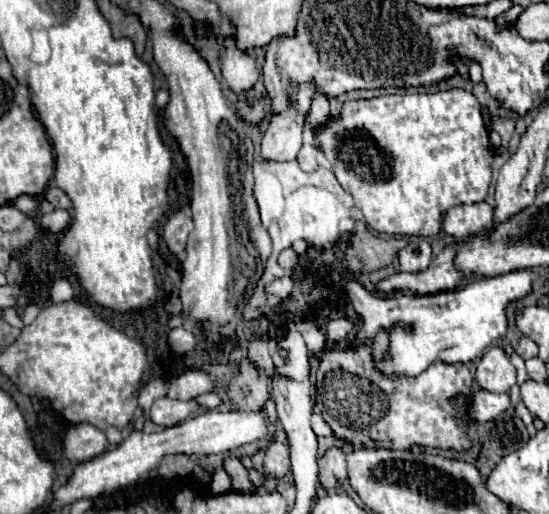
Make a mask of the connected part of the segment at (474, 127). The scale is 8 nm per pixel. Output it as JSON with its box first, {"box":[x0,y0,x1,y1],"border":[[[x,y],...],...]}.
{"box":[314,90,494,238],"border":[[[448,90],[448,92],[436,92],[436,94],[408,94],[408,96],[386,94],[386,96],[370,98],[370,100],[348,100],[348,102],[344,102],[340,120],[330,120],[328,126],[324,126],[324,128],[320,128],[320,130],[314,132],[314,144],[324,152],[326,160],[330,162],[330,166],[332,166],[338,182],[342,184],[342,188],[354,196],[354,200],[360,206],[366,222],[376,232],[390,234],[390,236],[394,236],[394,234],[424,236],[424,238],[438,236],[442,232],[442,214],[448,212],[454,206],[460,206],[460,204],[482,202],[486,198],[486,194],[488,194],[490,180],[492,180],[494,148],[490,144],[488,130],[486,130],[484,120],[482,120],[480,104],[478,104],[478,100],[468,90]]]}

